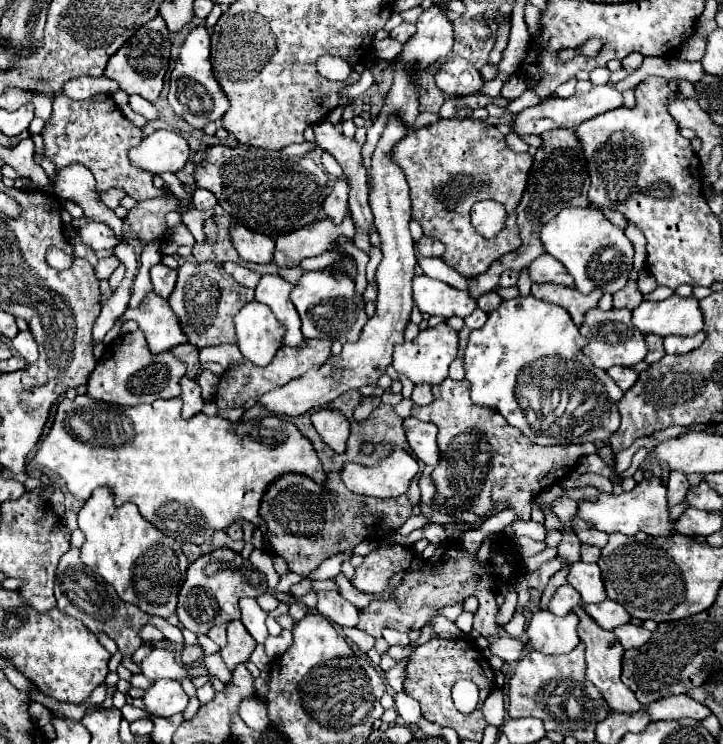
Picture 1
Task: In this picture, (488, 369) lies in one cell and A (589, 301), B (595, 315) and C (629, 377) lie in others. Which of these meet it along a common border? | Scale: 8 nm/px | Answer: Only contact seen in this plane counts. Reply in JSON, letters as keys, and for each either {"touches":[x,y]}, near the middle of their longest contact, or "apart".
{"A":{"touches":[556,304]},"B":{"touches":[586,355]},"C":{"touches":[614,382]}}

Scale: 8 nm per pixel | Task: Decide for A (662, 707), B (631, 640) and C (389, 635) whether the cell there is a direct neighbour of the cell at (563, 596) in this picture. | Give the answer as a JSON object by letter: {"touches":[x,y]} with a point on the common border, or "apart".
{"A":"apart","B":"apart","C":"apart"}

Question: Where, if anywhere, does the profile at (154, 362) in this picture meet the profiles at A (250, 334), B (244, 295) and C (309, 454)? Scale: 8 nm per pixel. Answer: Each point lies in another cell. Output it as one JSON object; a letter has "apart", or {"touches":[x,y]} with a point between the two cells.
{"A":"apart","B":"apart","C":{"touches":[129,405]}}

